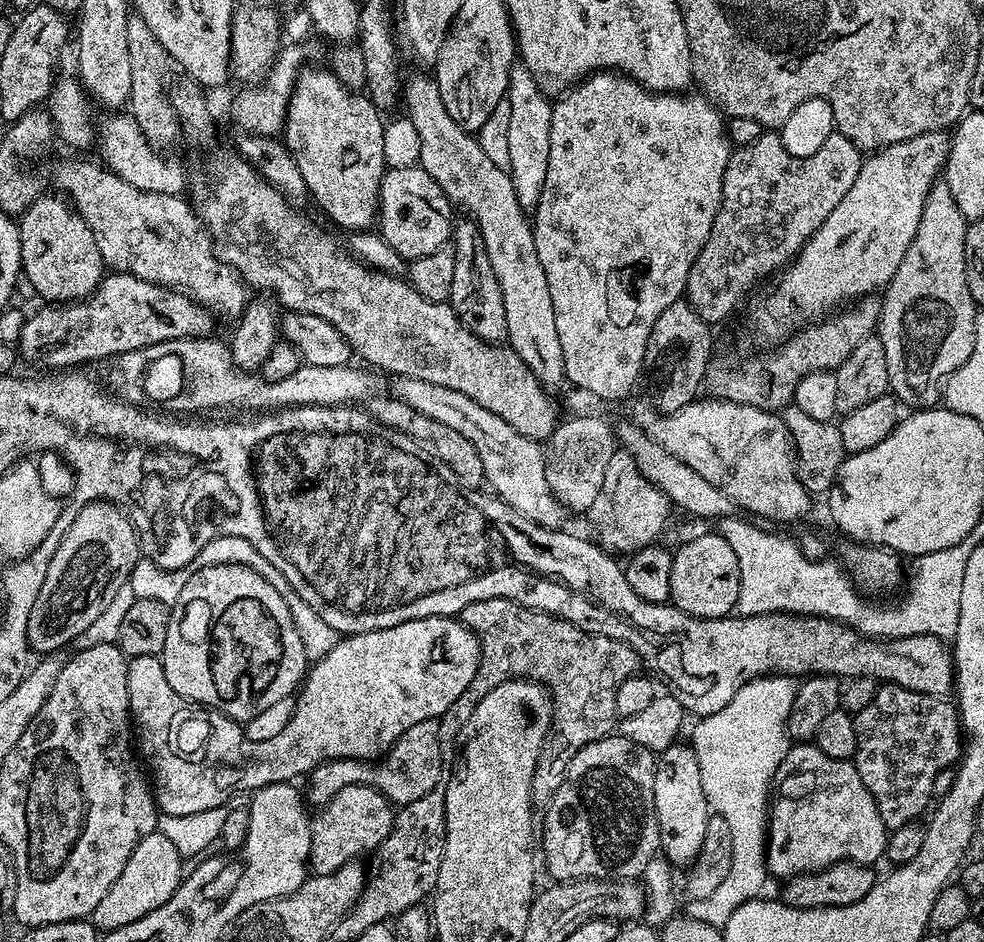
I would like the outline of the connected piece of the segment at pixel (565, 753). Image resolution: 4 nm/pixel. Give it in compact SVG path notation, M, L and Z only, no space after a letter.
M506 598L470 602L459 612L458 619L476 635L480 643L480 665L472 679L472 688L480 688L480 696L490 694L494 686L502 686L502 682L507 680L535 680L543 684L552 697L552 731L544 741L544 749L538 758L532 783L533 805L547 806L554 794L558 794L558 786L562 786L574 754L578 754L582 746L609 735L608 724L617 723L618 686L622 686L626 678L637 675L639 668L636 667L641 667L642 664L640 655L630 646L626 646L626 642L584 632L561 616L551 616L548 612L539 612L536 608L527 608Z

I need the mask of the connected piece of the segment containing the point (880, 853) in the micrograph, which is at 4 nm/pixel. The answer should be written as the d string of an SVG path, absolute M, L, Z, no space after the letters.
M796 742L789 747L782 766L778 766L774 781L774 795L770 800L768 817L768 870L773 877L801 876L803 872L820 872L840 860L853 860L856 864L875 865L885 855L889 829L878 814L878 806L862 783L852 760L830 758L818 750L815 743Z

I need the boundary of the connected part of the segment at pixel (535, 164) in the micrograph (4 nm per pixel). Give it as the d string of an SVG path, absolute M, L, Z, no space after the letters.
M522 62L513 63L508 75L508 95L510 106L510 166L508 171L514 182L514 194L518 194L518 202L524 210L535 209L538 198L542 198L542 184L546 182L546 165L550 162L550 126L552 125L553 101L545 96L544 91L534 82L528 67Z

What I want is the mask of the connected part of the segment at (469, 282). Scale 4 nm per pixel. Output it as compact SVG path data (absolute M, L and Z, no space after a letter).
M460 218L455 221L450 237L451 247L456 253L454 258L454 279L450 281L450 294L447 303L452 305L458 318L480 340L497 346L503 345L508 338L506 330L506 306L502 306L502 290L494 278L494 268L486 254L482 234L471 219Z

